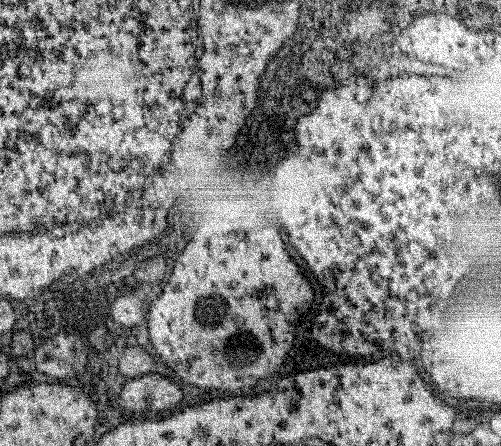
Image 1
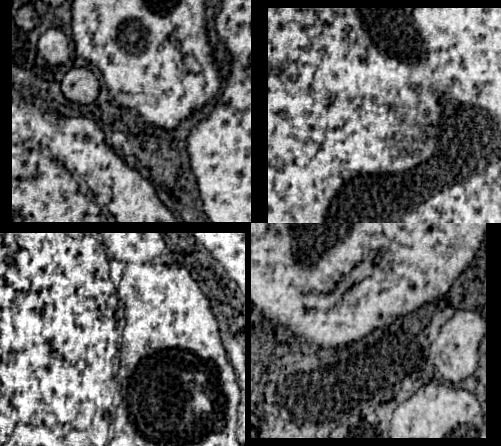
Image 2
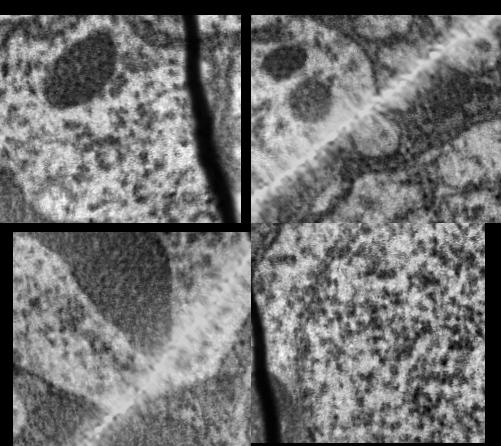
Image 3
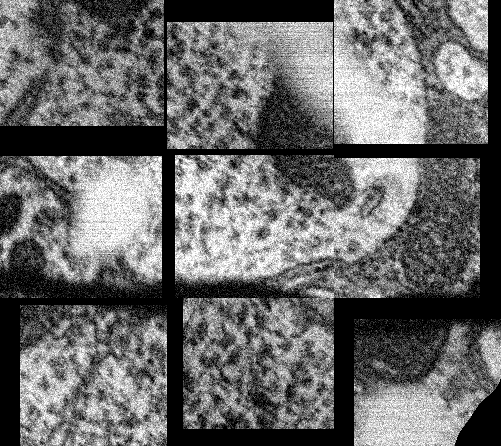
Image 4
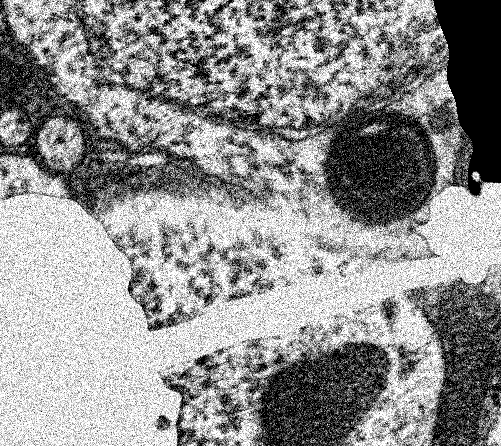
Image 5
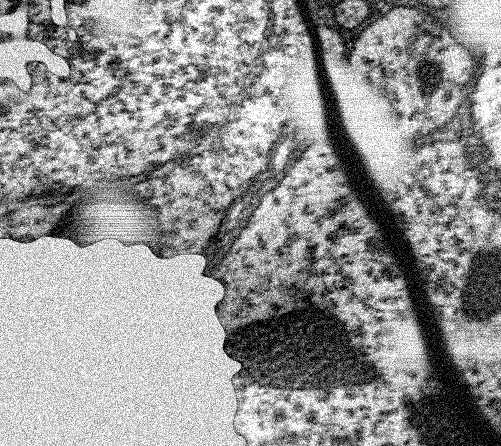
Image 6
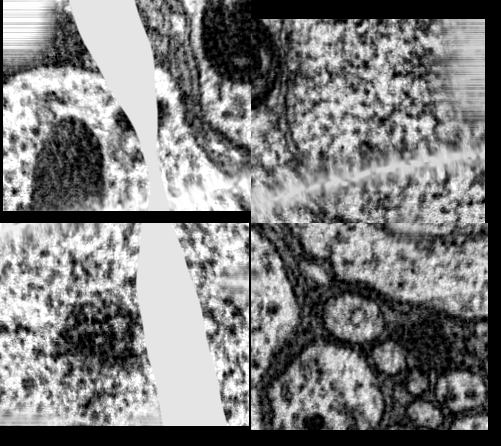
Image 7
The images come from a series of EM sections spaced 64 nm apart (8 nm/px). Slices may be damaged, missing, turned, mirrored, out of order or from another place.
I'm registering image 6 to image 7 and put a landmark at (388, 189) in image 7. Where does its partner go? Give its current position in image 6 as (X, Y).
(200, 45)

